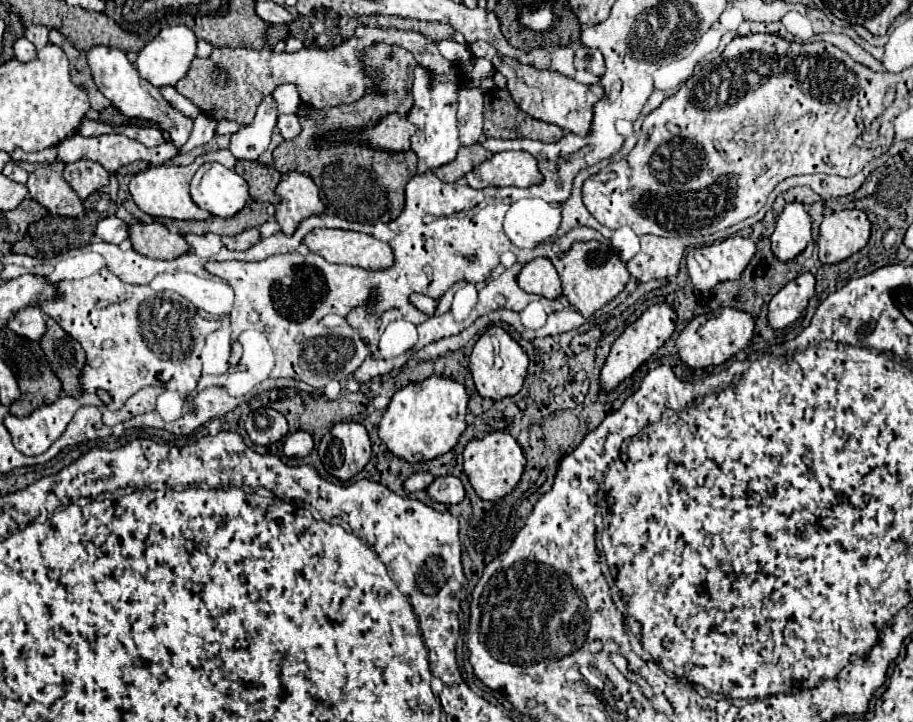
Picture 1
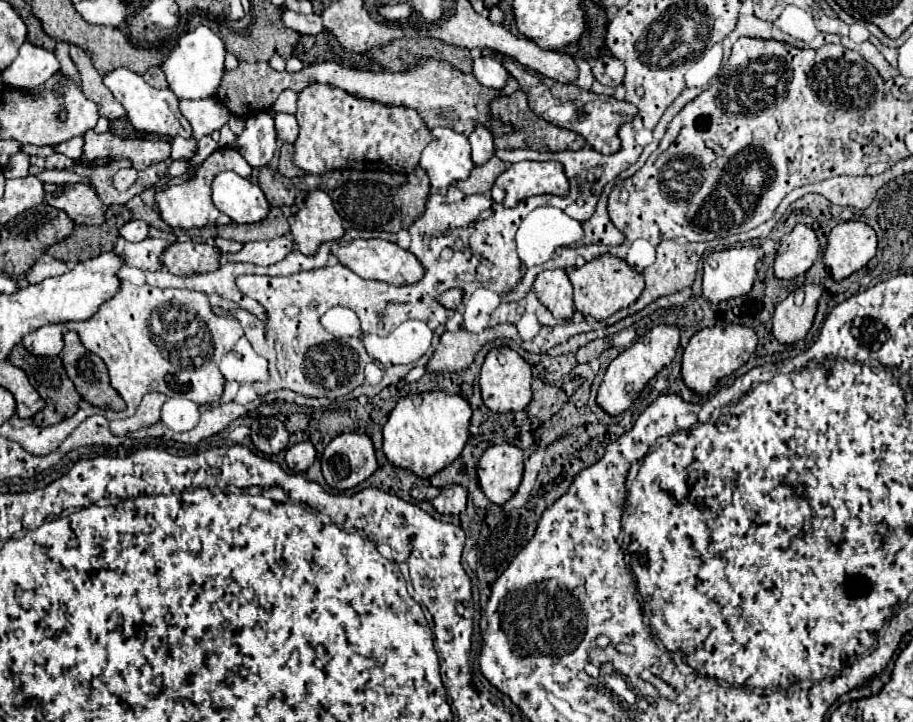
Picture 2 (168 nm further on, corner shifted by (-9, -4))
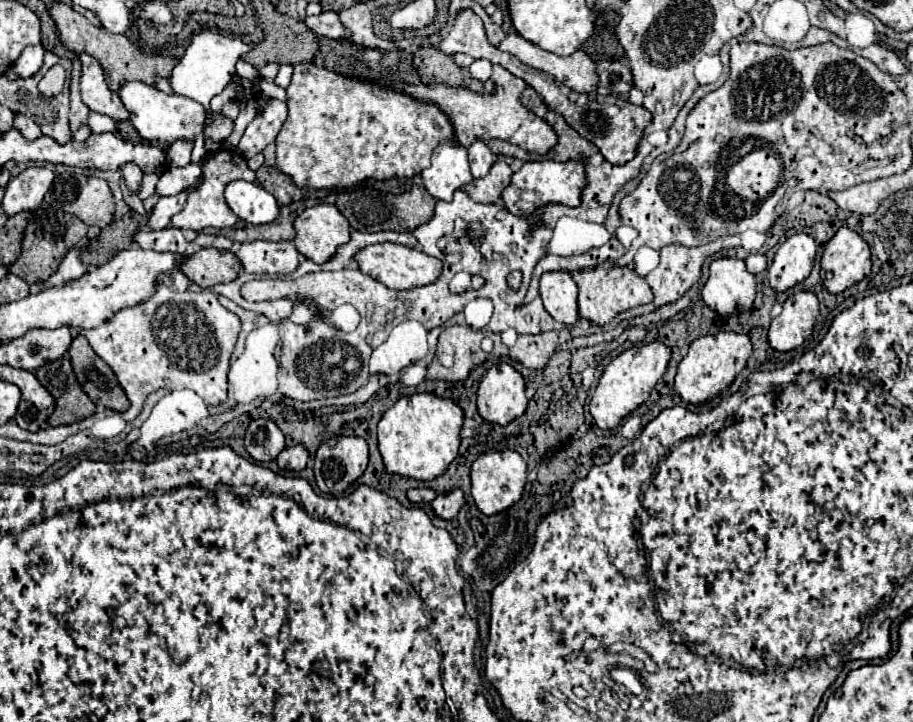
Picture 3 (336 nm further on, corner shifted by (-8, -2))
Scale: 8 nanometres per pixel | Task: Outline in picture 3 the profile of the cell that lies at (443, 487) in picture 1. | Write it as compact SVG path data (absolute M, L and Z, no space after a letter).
M452 489L452 491L448 491L448 493L440 493L440 495L430 503L432 511L434 511L440 519L446 519L446 521L454 519L454 517L458 515L458 511L460 511L462 505L464 505L464 493L462 493L460 489Z

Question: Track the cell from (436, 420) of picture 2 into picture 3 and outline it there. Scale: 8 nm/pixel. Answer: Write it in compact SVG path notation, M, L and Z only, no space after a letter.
M430 393L400 397L378 423L378 449L388 473L398 473L416 481L430 481L442 475L456 459L464 413L450 401Z

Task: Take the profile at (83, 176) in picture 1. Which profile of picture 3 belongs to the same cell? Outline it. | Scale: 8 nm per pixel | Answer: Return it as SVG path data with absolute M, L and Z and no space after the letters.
M128 163L128 165L122 169L122 175L124 175L124 181L126 181L126 185L130 187L130 191L138 193L138 191L140 191L142 177L144 177L142 169L140 169L138 165L134 165L134 163Z

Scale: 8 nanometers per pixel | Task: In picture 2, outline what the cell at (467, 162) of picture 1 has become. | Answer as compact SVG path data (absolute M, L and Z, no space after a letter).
M491 157L487 163L483 163L481 167L473 167L469 179L465 181L457 181L455 187L461 189L463 193L471 195L471 193L485 193L491 189L493 181L497 179L497 175L501 175L507 169L507 163L503 163L499 157Z

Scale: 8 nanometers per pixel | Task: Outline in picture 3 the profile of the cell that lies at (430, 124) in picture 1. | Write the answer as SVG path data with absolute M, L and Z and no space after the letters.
M448 139L434 149L432 165L422 171L422 185L438 201L452 201L454 191L470 181L472 173L466 149L462 145L450 145Z

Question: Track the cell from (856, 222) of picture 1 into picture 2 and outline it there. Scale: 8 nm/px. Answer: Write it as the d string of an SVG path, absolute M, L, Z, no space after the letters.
M851 219L839 223L829 233L829 245L823 253L825 267L835 281L849 277L867 265L877 251L877 235L873 227Z

